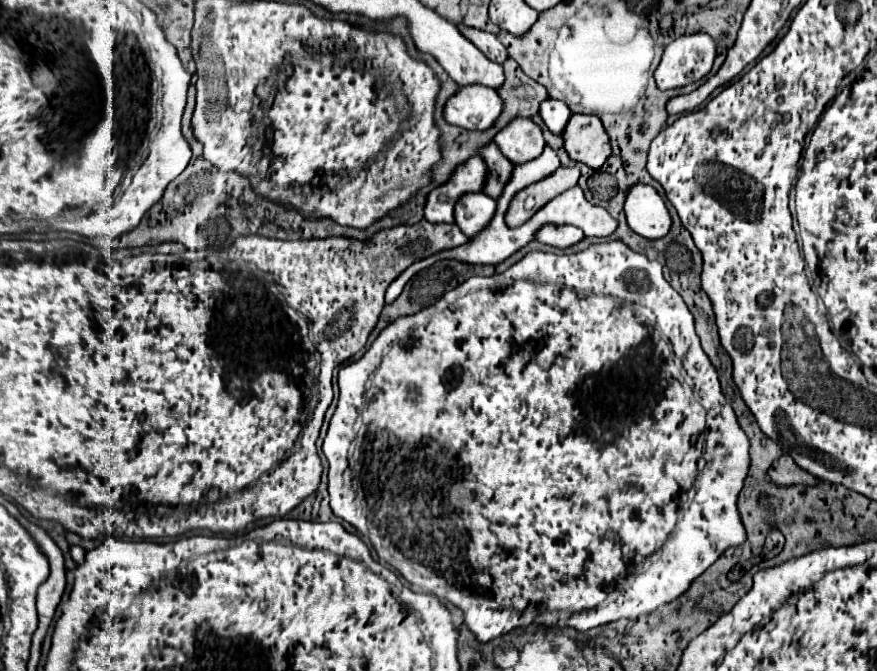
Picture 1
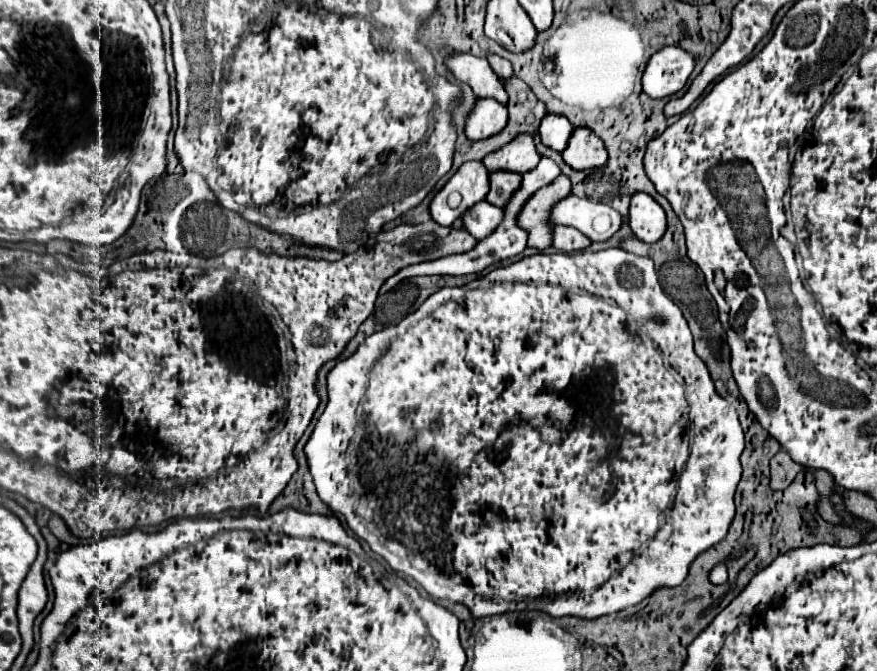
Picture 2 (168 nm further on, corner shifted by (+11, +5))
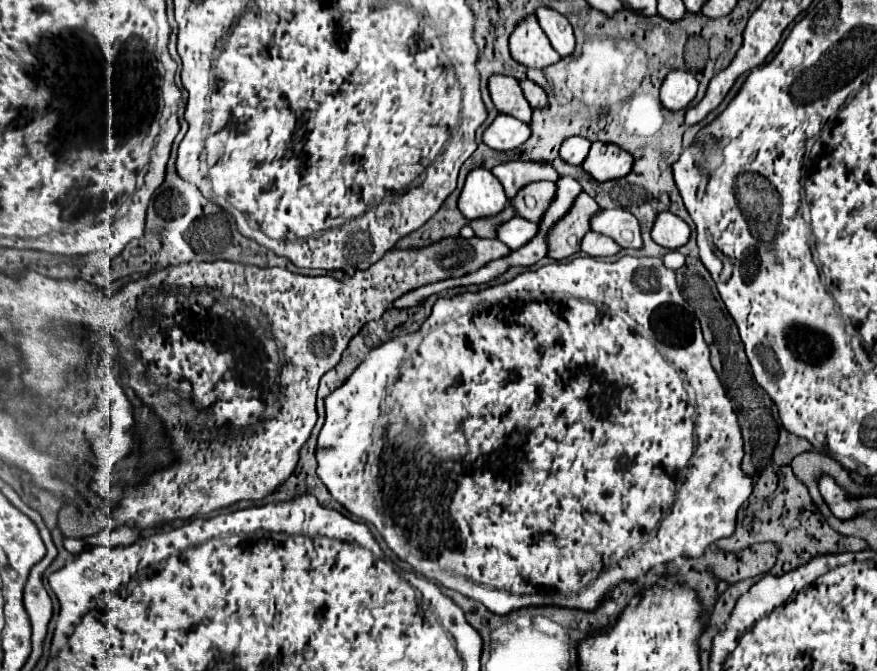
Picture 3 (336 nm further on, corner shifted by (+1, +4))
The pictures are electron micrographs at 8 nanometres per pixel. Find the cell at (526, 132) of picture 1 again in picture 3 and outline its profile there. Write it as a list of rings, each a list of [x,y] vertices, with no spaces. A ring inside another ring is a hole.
[[[529,160],[503,162],[491,170],[505,188],[507,198],[513,198],[519,188],[537,180],[557,180],[557,170],[549,164],[529,164]]]

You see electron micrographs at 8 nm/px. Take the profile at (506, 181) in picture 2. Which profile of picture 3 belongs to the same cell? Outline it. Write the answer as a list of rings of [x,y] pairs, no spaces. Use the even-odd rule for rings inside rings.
[[[533,182],[521,188],[521,192],[517,192],[517,196],[509,200],[509,204],[513,206],[517,216],[531,222],[539,222],[553,196],[555,196],[555,182]]]

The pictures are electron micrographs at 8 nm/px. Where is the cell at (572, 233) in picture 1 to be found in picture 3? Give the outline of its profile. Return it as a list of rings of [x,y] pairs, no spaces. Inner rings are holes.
[[[587,232],[581,240],[581,252],[595,256],[595,258],[613,256],[619,250],[621,248],[609,236],[603,236],[603,234],[597,234],[597,232]]]

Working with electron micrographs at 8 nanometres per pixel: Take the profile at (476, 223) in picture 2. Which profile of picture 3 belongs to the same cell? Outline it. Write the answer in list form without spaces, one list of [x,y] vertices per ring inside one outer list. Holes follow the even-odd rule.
[[[513,216],[511,220],[497,226],[497,238],[503,244],[507,244],[511,250],[517,250],[523,244],[527,244],[535,236],[535,232],[537,232],[537,224],[521,216]]]

